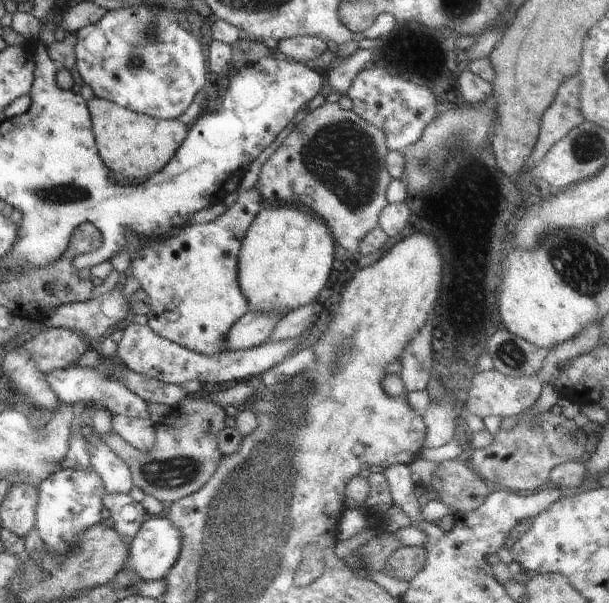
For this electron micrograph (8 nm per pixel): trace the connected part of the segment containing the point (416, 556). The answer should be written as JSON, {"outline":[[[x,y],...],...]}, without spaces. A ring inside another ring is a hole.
{"outline":[[[400,546],[386,558],[383,573],[409,582],[424,567],[426,552],[422,546]]]}

